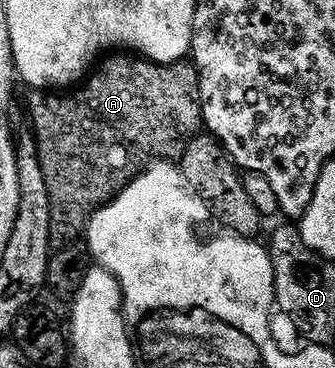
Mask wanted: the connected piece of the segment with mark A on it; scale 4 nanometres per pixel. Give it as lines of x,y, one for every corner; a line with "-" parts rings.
110,54
105,59
99,72
91,71
88,79
73,90
34,90
26,100
44,186
48,186
50,242
54,246
77,241
74,239
83,235
91,212
113,200
151,162
170,162
181,157
184,146
203,127
198,72
193,63
180,59
172,64
156,64
134,54

